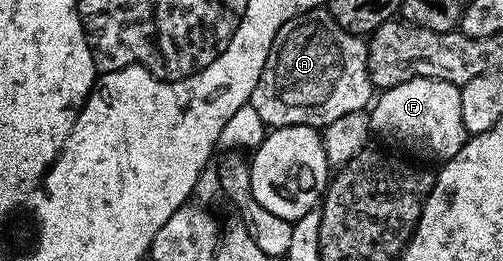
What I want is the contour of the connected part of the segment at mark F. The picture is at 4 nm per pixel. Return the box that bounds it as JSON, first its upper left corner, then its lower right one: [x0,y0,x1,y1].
[369,77,468,163]

